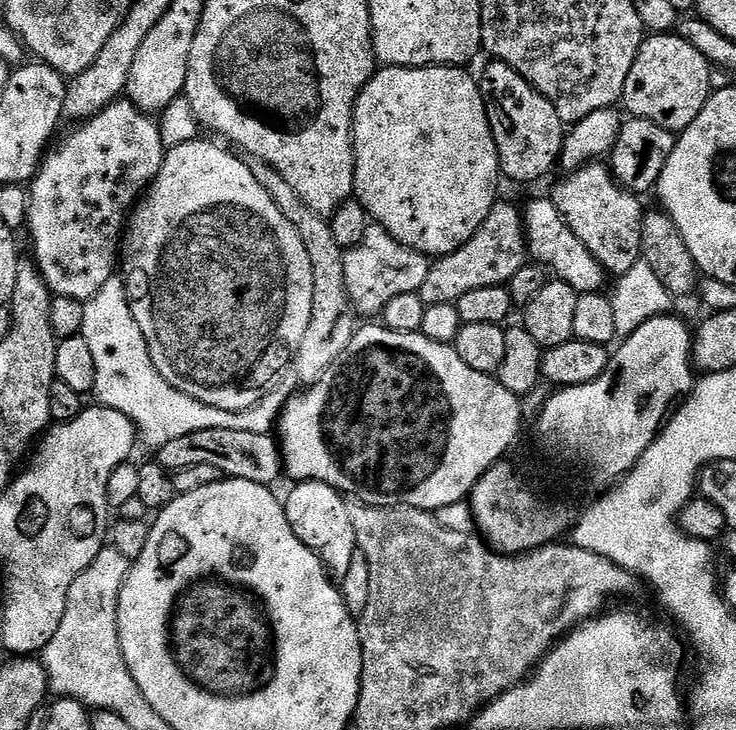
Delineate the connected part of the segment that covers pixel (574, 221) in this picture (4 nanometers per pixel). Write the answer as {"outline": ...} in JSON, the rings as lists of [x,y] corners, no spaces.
{"outline":[[[603,163],[585,164],[583,168],[569,171],[568,176],[553,192],[551,199],[562,214],[564,223],[574,230],[574,234],[598,258],[605,273],[619,278],[641,259],[640,224],[644,221],[645,205],[640,205],[641,197],[629,192],[616,183],[615,177]]]}

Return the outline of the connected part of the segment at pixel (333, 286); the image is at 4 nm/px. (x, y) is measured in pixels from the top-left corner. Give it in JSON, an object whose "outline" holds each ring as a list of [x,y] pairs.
{"outline":[[[252,160],[250,167],[254,178],[258,178],[260,185],[270,194],[270,198],[274,198],[278,210],[282,210],[282,214],[286,214],[294,230],[298,230],[306,246],[306,254],[310,256],[310,270],[314,272],[314,310],[310,314],[310,326],[306,326],[306,335],[302,337],[302,346],[298,346],[294,361],[301,385],[307,386],[318,382],[324,371],[336,360],[336,356],[342,354],[346,346],[350,346],[350,338],[358,327],[358,316],[346,288],[345,249],[338,246],[331,223],[313,208],[306,206],[302,198],[298,198],[294,186],[290,186],[290,182],[282,178],[278,169],[263,164],[260,160]]]}

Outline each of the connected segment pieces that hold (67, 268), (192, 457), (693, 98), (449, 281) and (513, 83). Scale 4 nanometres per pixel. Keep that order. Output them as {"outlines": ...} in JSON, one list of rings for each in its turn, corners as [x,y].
{"outlines":[[[[121,98],[114,101],[110,106],[106,106],[106,110],[102,110],[96,116],[77,123],[76,128],[60,145],[57,143],[52,151],[45,155],[39,172],[36,173],[30,184],[28,193],[28,222],[26,232],[32,235],[32,248],[36,251],[34,255],[34,263],[40,269],[42,278],[46,282],[46,286],[52,291],[53,296],[65,296],[66,298],[74,298],[75,300],[87,301],[94,294],[98,294],[98,290],[102,290],[102,286],[106,286],[106,282],[117,271],[118,257],[122,252],[122,237],[126,231],[126,225],[130,219],[130,213],[135,209],[138,201],[152,187],[153,180],[156,179],[158,170],[162,170],[162,162],[164,161],[164,153],[166,151],[162,134],[160,133],[160,125],[151,115],[140,112],[127,98]]],[[[194,430],[194,434],[186,434],[183,438],[174,438],[174,442],[166,442],[166,446],[158,449],[158,462],[170,473],[182,470],[186,466],[215,466],[222,470],[225,477],[246,482],[275,485],[275,480],[284,472],[284,462],[277,437],[267,432],[251,432],[250,430]]],[[[649,35],[638,50],[638,58],[634,58],[634,66],[630,66],[630,78],[626,78],[622,101],[623,111],[628,111],[629,117],[649,120],[667,132],[679,134],[694,122],[694,118],[698,118],[698,114],[702,114],[714,91],[712,72],[713,65],[680,35]]],[[[497,202],[492,207],[486,222],[466,242],[463,248],[451,256],[441,256],[429,267],[426,282],[420,287],[422,302],[429,304],[450,304],[466,290],[482,290],[486,286],[507,285],[529,263],[528,237],[521,209],[512,204]]],[[[501,60],[488,62],[484,73],[479,73],[478,83],[500,155],[501,173],[520,184],[532,184],[542,179],[552,167],[555,169],[564,145],[566,125],[560,121],[548,99]]]]}

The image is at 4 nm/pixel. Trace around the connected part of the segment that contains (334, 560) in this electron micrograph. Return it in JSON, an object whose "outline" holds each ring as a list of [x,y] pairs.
{"outline":[[[305,480],[295,485],[296,489],[283,501],[284,513],[298,538],[310,551],[319,556],[333,581],[346,578],[350,561],[358,551],[354,522],[350,522],[349,501],[335,488],[317,480]]]}

